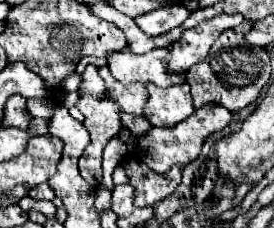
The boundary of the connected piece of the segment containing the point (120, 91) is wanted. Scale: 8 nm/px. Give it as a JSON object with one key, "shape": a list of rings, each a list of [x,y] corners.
{"shape":[[[106,67],[100,69],[100,75],[104,77],[106,83],[106,93],[112,101],[118,101],[120,111],[122,113],[130,113],[130,115],[142,115],[142,107],[148,99],[148,93],[144,89],[144,85],[122,85],[118,81],[114,81],[114,77],[110,75],[110,71]]]}

